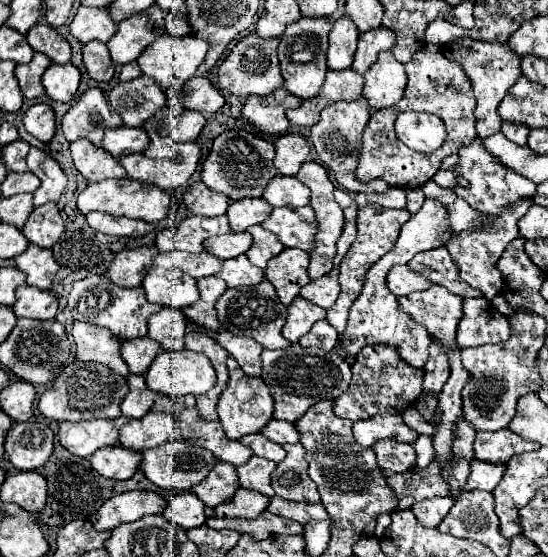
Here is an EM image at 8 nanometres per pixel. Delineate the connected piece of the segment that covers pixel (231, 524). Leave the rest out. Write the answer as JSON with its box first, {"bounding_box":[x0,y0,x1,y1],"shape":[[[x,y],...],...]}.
{"bounding_box":[207,510,303,540],"shape":[[[265,510],[259,518],[255,520],[237,520],[237,518],[207,518],[207,526],[213,530],[235,530],[239,534],[249,534],[255,540],[267,540],[271,536],[295,536],[303,534],[303,526],[299,522],[287,520],[283,516],[271,514]]]}

